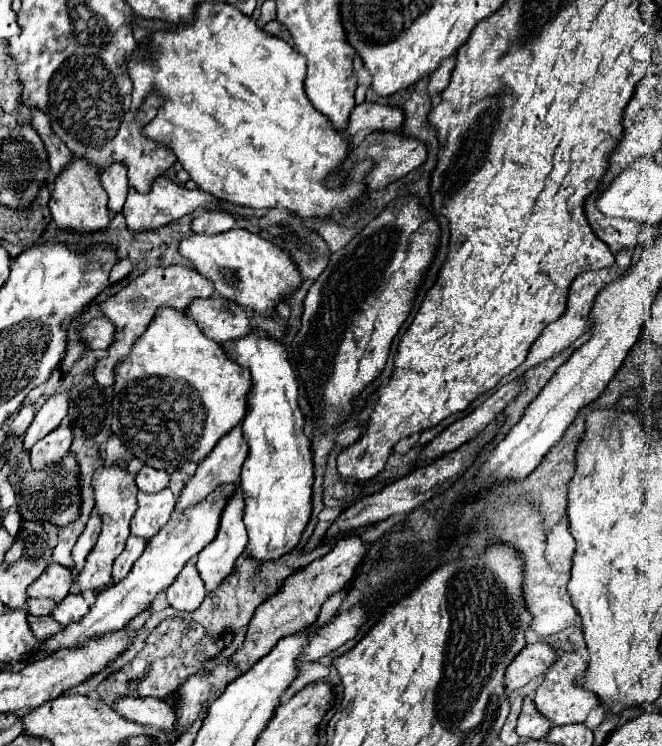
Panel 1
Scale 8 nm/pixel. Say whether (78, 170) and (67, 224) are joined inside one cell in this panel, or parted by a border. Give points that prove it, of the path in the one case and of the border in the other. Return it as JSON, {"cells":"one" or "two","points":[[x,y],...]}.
{"cells":"one","points":[[69,218]]}

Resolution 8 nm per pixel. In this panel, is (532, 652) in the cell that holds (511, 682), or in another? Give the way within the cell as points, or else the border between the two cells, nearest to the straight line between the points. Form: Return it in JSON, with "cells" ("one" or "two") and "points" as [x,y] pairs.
{"cells":"one","points":[[525,657]]}

